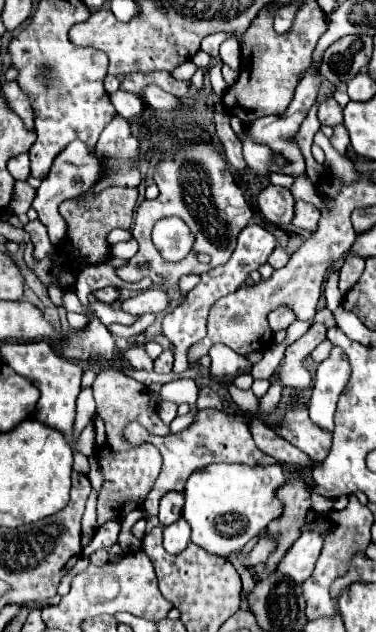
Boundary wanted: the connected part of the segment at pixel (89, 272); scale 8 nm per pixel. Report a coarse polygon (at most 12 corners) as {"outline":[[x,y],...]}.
{"outline":[[109,264],[85,266],[79,272],[75,294],[83,304],[97,288],[115,286],[147,290],[153,282],[125,282]]}

